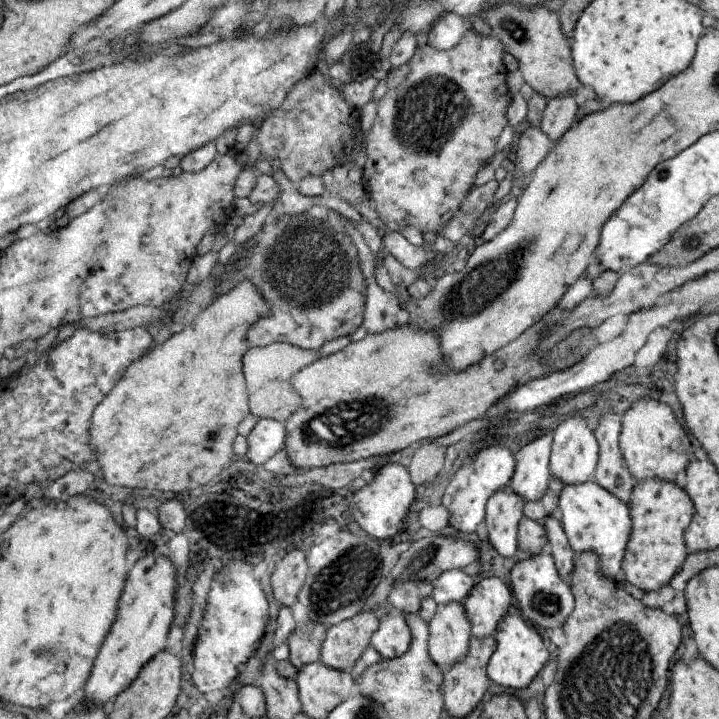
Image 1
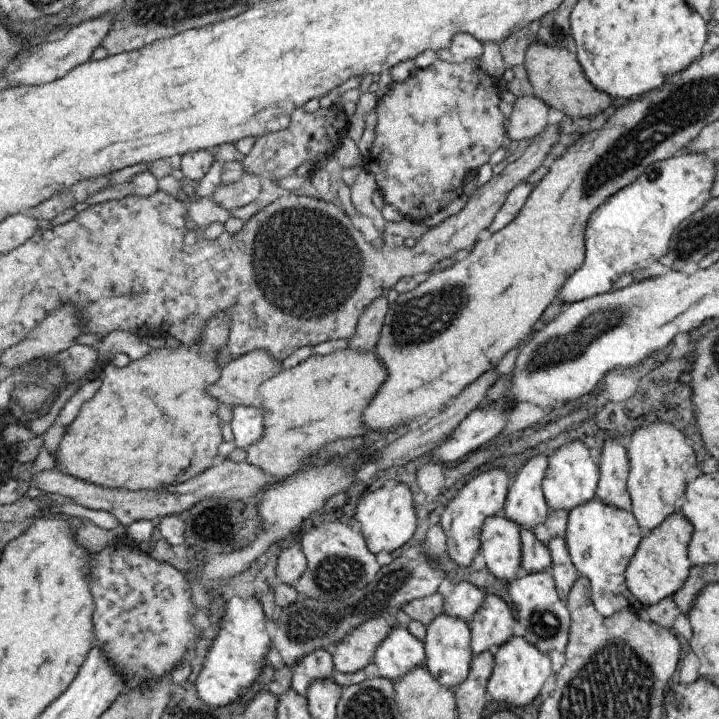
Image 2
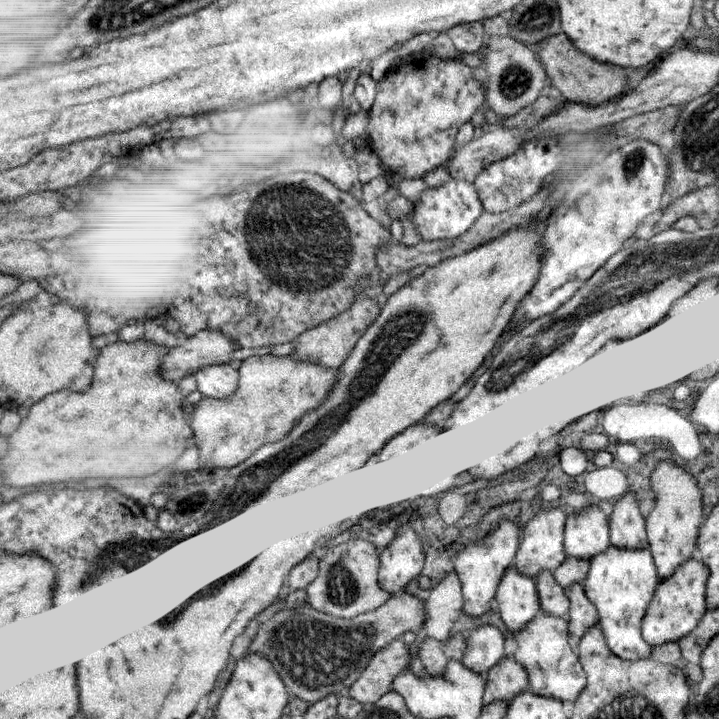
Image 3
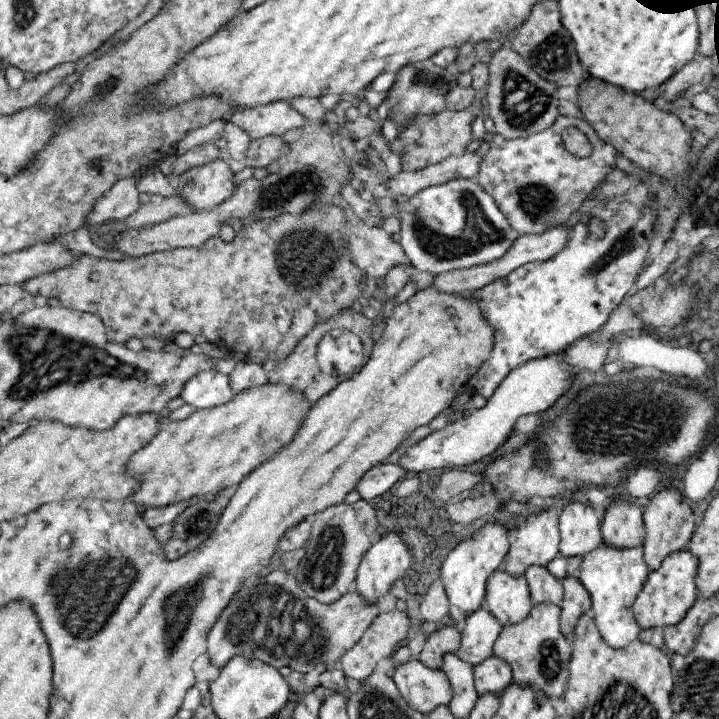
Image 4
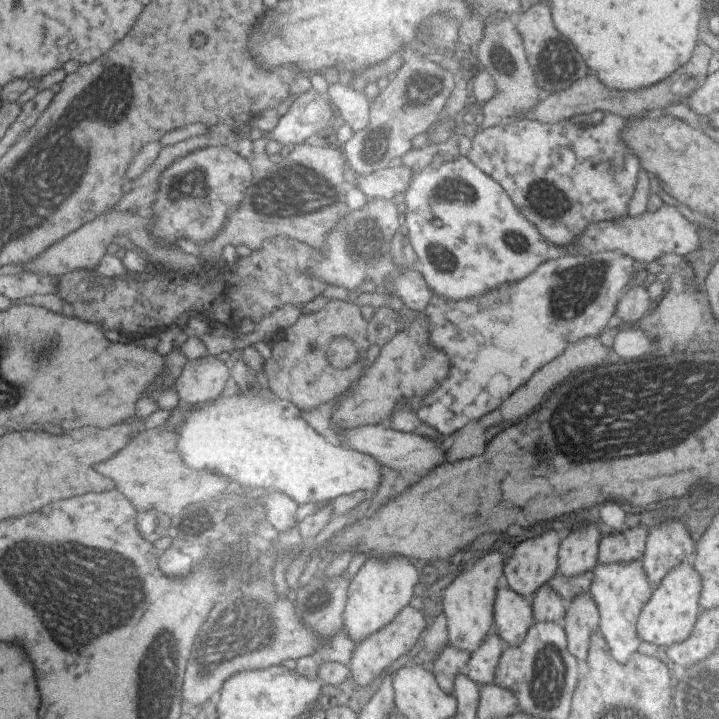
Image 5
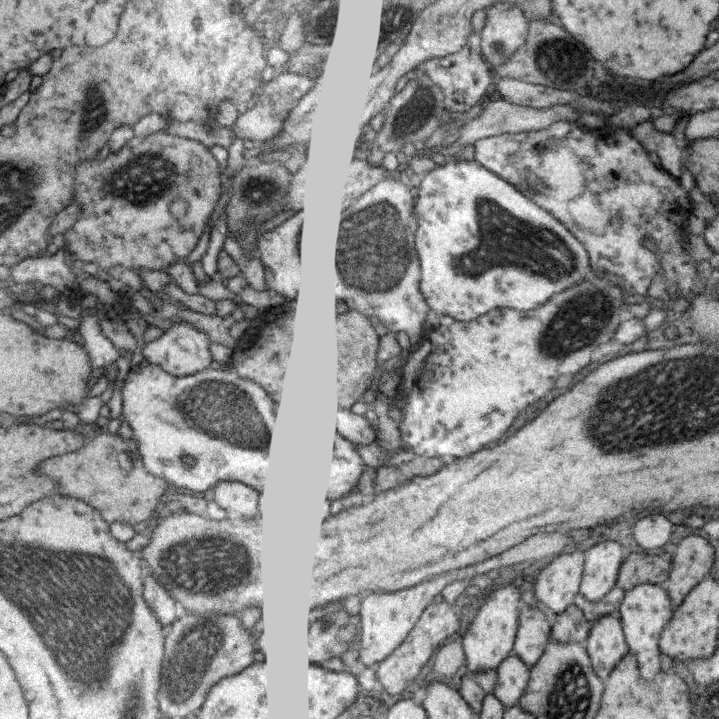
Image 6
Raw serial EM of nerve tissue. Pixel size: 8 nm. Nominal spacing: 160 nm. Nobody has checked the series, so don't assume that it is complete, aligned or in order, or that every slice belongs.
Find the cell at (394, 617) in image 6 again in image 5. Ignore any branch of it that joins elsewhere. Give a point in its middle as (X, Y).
(382, 586)

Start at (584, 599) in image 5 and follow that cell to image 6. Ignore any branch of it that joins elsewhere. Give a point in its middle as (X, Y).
(605, 645)

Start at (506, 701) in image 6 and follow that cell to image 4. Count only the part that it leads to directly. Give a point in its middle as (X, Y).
(477, 634)

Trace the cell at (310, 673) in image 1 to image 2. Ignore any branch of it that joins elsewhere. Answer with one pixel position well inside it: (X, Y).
(322, 696)

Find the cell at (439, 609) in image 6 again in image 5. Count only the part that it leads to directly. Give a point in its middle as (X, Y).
(373, 654)

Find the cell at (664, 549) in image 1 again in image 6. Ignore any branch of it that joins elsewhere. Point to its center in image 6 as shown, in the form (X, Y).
(690, 633)

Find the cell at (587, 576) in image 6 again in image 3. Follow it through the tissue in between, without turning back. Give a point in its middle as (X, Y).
(585, 535)

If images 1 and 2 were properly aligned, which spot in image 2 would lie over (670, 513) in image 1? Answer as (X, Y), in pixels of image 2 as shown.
(670, 513)

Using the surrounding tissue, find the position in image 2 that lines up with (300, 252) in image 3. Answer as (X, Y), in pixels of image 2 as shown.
(310, 272)

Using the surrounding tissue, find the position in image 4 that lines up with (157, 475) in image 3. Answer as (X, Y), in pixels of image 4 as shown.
(166, 494)

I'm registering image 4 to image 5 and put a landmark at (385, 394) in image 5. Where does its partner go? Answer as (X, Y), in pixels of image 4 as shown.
(385, 394)

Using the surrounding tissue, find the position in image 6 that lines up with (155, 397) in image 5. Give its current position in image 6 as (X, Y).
(129, 394)

